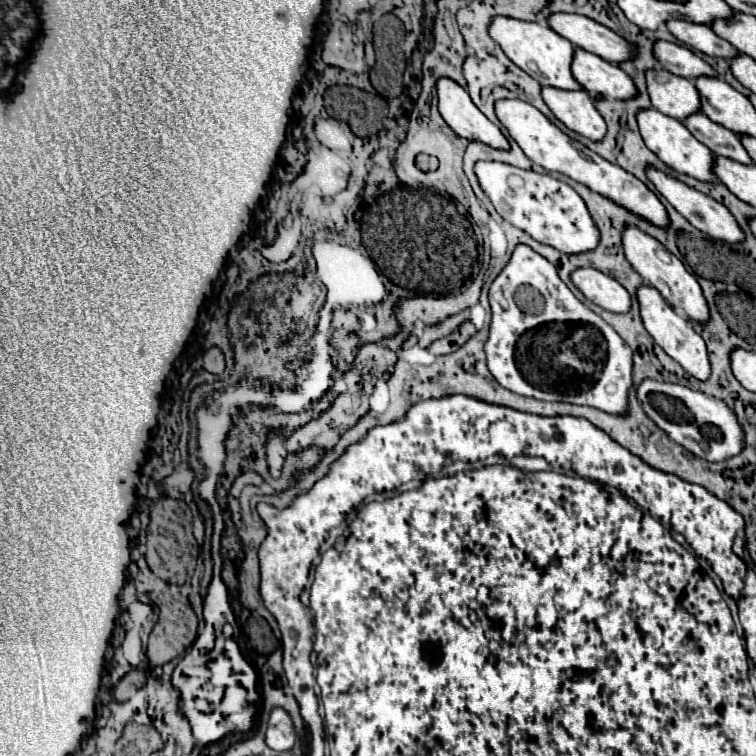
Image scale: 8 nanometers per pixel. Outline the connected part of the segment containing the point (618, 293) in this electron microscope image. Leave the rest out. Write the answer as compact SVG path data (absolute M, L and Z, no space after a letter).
M593 267L575 269L571 273L571 281L589 301L607 311L623 313L631 307L631 295L625 291L625 287Z

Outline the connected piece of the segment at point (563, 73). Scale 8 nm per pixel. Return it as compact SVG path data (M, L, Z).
M497 15L491 19L487 33L495 43L499 43L503 53L517 67L521 67L525 73L529 73L533 79L537 79L541 85L551 85L551 87L559 87L559 89L581 89L571 75L573 45L565 37L561 37L553 29L549 29L547 25Z

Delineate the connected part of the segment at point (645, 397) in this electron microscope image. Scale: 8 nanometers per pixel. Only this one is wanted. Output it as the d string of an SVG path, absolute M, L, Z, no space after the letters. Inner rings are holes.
M643 379L637 385L637 401L641 403L647 417L663 429L671 441L683 445L693 455L705 461L721 461L729 455L737 455L743 447L741 427L733 411L719 399L707 397L705 393L691 391L677 383L665 383L657 379Z

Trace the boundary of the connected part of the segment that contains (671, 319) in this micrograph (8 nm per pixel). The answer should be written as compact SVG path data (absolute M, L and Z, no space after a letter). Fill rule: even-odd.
M647 283L639 285L637 287L637 301L639 301L639 313L643 319L643 325L651 333L655 343L661 345L669 357L679 361L689 375L705 381L709 377L709 357L707 357L707 349L705 349L701 335L697 335L693 331L693 327L689 325L687 319L683 319L681 315L675 313L675 309L663 299L663 295L653 285L647 285Z

